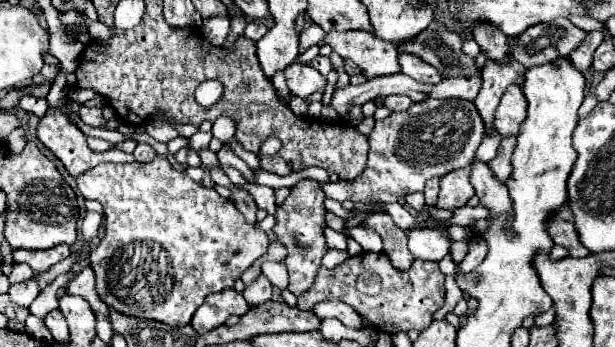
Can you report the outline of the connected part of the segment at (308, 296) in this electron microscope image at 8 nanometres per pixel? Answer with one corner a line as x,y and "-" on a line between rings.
361,253
357,257
349,257
335,269
321,267
313,285
299,295
299,307
313,309
313,305
321,301
337,299
351,305
359,315
367,317
379,331
423,331
431,325
433,313
445,303
443,283
445,275
439,271
437,263
415,261
409,271
399,271
391,265
385,253

